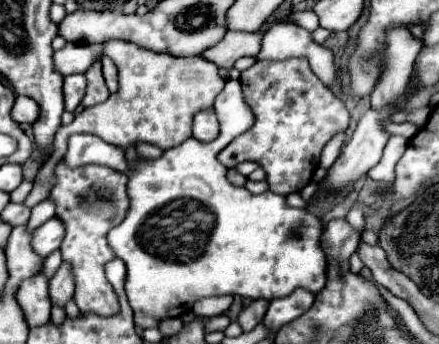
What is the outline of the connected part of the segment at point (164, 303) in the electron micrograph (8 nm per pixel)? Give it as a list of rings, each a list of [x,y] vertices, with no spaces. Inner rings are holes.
[[[228,79],[213,107],[220,124],[218,139],[212,143],[200,143],[192,137],[182,145],[164,151],[160,159],[140,159],[134,171],[128,169],[122,149],[102,141],[96,135],[72,135],[68,139],[68,151],[64,159],[70,167],[96,163],[122,171],[130,177],[130,209],[126,221],[108,233],[108,243],[116,257],[126,263],[126,295],[134,311],[136,327],[158,327],[168,317],[180,317],[188,313],[194,301],[210,295],[242,295],[270,301],[276,297],[286,297],[298,287],[318,293],[318,289],[326,285],[326,257],[322,257],[322,249],[318,249],[318,235],[322,233],[320,219],[306,209],[294,209],[286,205],[286,197],[272,191],[252,195],[244,187],[234,187],[226,179],[226,167],[218,161],[218,153],[232,139],[254,125],[254,113],[244,101],[240,81]],[[284,217],[286,225],[280,225]]]

